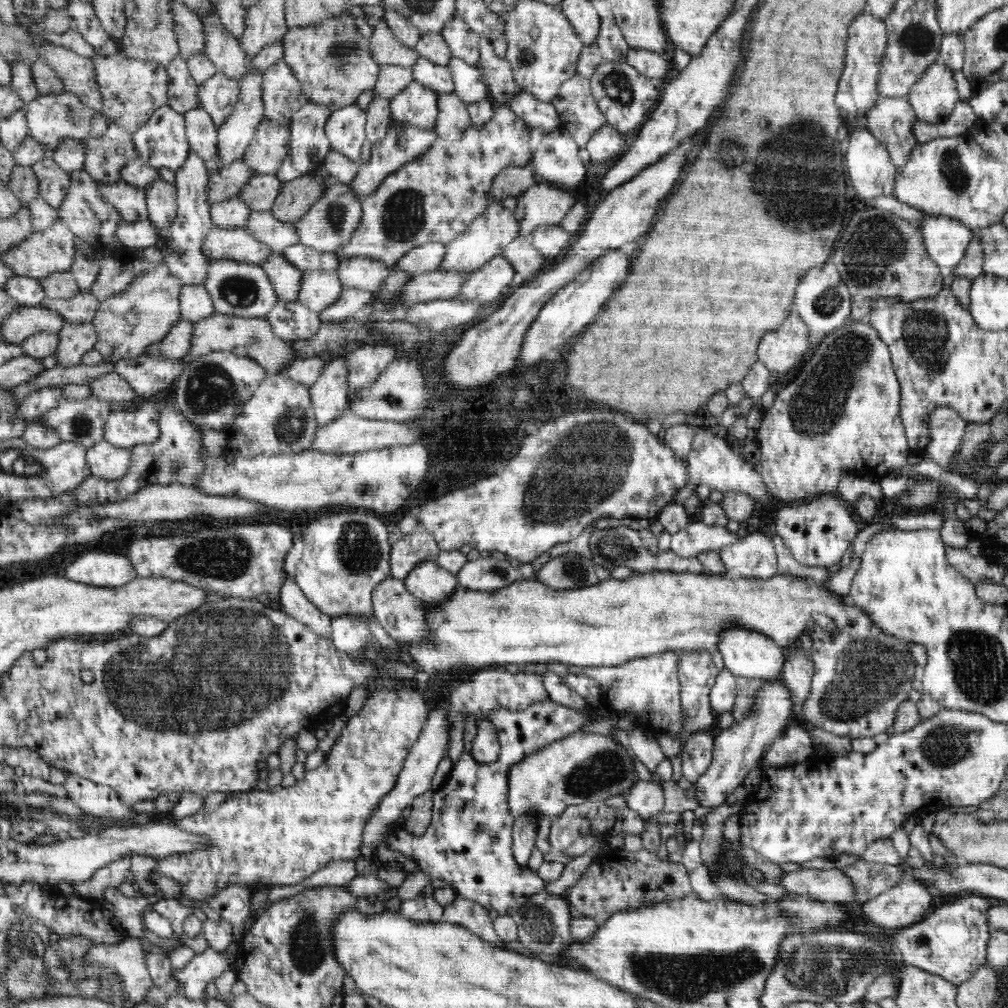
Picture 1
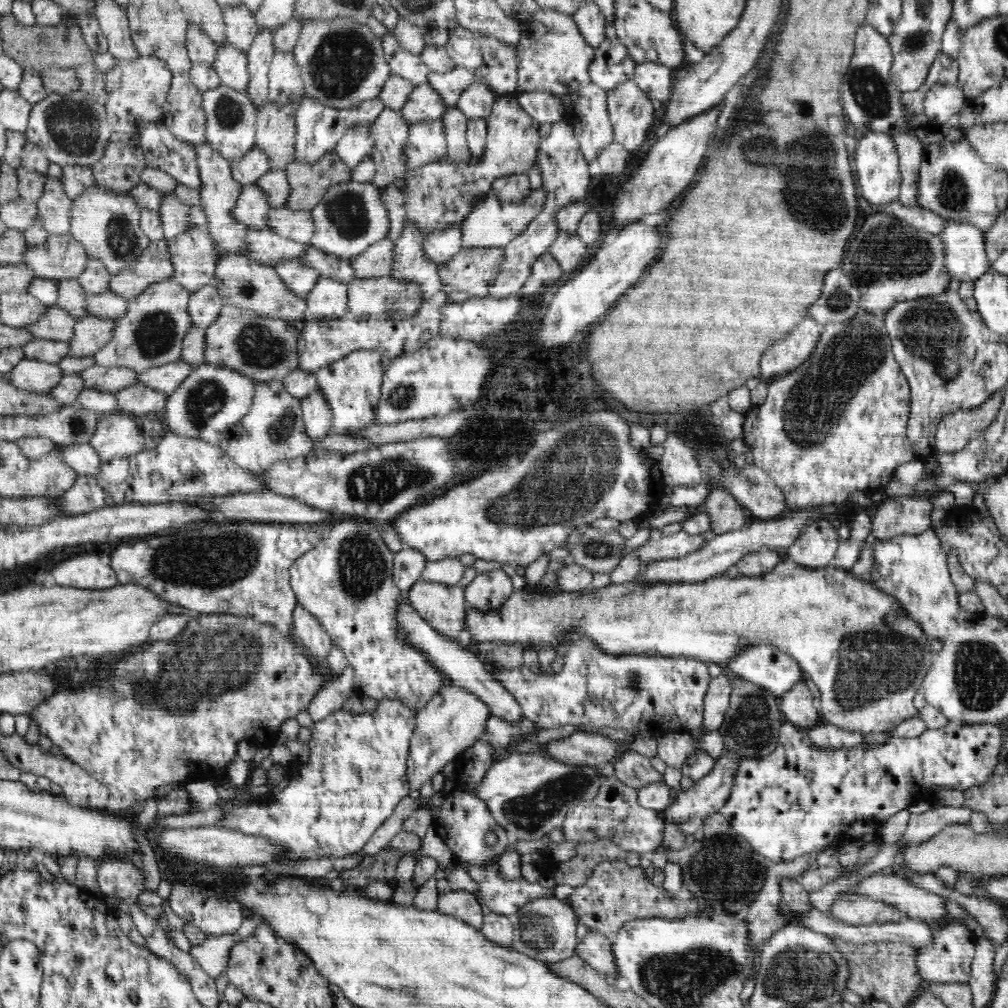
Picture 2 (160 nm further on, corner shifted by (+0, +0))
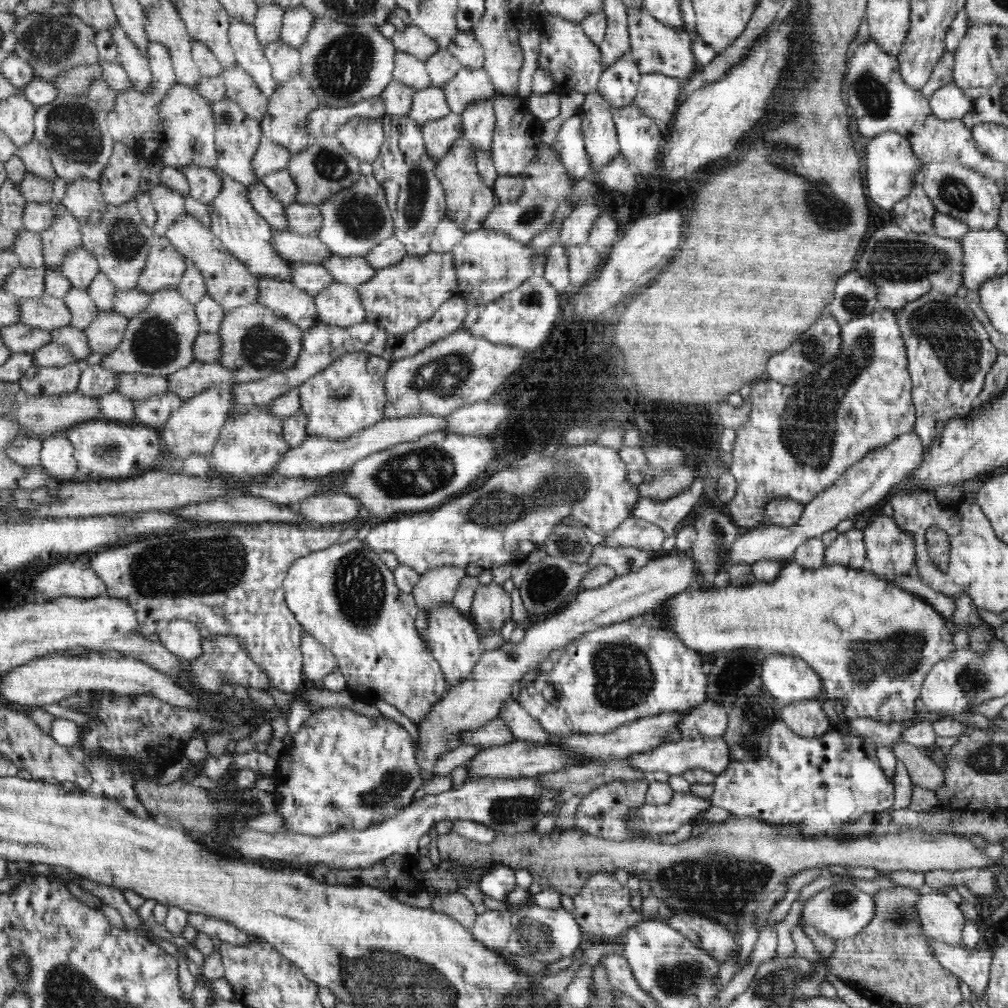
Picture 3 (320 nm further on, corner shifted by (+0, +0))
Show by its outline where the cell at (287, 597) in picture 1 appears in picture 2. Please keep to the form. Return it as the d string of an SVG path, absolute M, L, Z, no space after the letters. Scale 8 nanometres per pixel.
M298 602L294 612L292 612L292 618L294 619L292 630L294 638L300 643L311 660L314 660L320 667L325 666L333 642L321 626L321 622L318 622L310 614L310 611L304 609Z

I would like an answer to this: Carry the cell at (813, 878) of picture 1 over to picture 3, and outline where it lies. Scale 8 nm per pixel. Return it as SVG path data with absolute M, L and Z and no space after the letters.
M923 890L914 907L929 938L950 947L964 946L963 931L966 919L960 907L944 891Z

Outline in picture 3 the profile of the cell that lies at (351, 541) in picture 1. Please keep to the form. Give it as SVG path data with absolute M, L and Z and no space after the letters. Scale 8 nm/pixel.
M362 536L356 537L341 545L340 543L334 543L332 546L324 548L324 550L316 550L316 552L310 552L310 554L298 558L289 568L286 578L283 580L283 584L288 609L290 609L290 612L299 622L301 630L313 636L324 648L327 648L337 658L338 669L345 678L345 688L355 697L367 701L385 700L388 704L396 706L404 716L410 718L410 720L416 724L422 721L426 714L432 710L434 703L440 702L440 698L444 696L444 692L447 690L447 682L445 681L444 673L438 661L434 658L432 651L427 645L423 632L418 631L414 625L416 613L419 610L414 596L411 593L403 594L398 589L395 578L393 577L393 572L380 560L378 552L374 552L363 543Z

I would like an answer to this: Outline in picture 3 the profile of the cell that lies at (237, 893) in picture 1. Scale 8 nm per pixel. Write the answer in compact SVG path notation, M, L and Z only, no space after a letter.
M188 912L188 924L200 933L205 932L212 940L218 939L232 946L248 945L251 939L246 935L246 932L236 929L229 922L218 920L217 918L210 918L203 914L192 914Z

